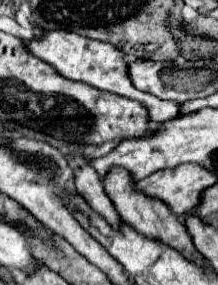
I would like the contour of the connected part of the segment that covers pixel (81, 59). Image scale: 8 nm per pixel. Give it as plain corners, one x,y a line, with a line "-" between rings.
41,31
39,37
33,37
31,41
25,41
25,47
27,47
29,53
33,53
41,61
45,61
53,69
57,69
57,73
61,73
65,79
81,81
81,83
87,83
91,87
141,101
149,109
149,117
155,123
165,123
165,121
177,117
177,111
179,111
177,103
157,99
155,95
143,93
143,91
133,87
133,83
127,75
127,61
123,59
123,53
117,47
113,47
111,43
85,39
85,37
81,37
77,33
71,33
71,31

